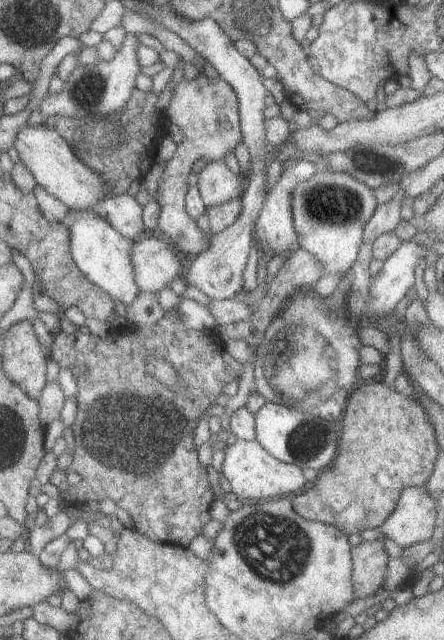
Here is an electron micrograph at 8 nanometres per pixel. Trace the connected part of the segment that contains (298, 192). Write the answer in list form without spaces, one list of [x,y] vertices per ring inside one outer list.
[[[319,168],[310,178],[298,182],[290,192],[290,212],[297,244],[312,254],[320,266],[320,276],[342,278],[356,260],[364,224],[377,202],[370,188],[350,174]]]

